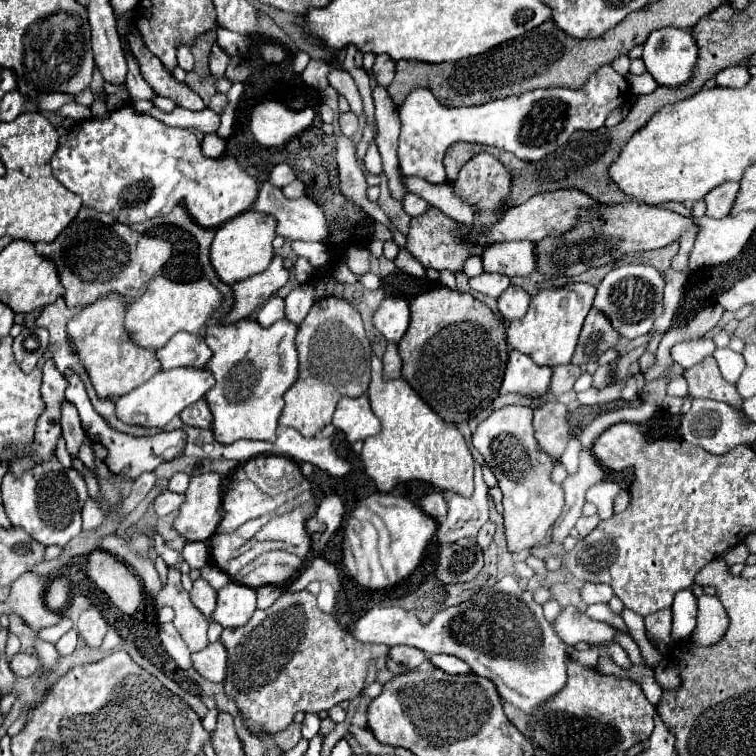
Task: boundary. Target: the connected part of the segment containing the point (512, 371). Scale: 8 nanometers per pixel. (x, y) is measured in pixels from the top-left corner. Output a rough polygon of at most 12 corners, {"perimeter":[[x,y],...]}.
{"perimeter":[[511,351],[501,393],[549,393],[551,367]]}

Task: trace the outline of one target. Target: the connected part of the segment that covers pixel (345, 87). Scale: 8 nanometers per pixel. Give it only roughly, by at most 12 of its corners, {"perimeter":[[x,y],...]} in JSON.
{"perimeter":[[345,69],[329,71],[329,85],[361,115],[363,103],[353,77]]}

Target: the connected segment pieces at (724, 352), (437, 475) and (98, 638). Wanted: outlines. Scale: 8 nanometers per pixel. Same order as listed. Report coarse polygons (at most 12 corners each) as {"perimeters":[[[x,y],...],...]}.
{"perimeters":[[[717,349],[713,357],[719,363],[723,379],[737,383],[745,359],[731,349]],[[371,357],[381,433],[361,461],[381,493],[401,481],[473,495],[473,455],[405,379]],[[97,607],[83,611],[79,635],[99,647],[109,629]]]}

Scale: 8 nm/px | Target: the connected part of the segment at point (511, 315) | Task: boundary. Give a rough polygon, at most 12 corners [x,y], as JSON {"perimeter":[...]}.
{"perimeter":[[509,285],[499,297],[505,321],[521,319],[531,297],[521,287]]}

